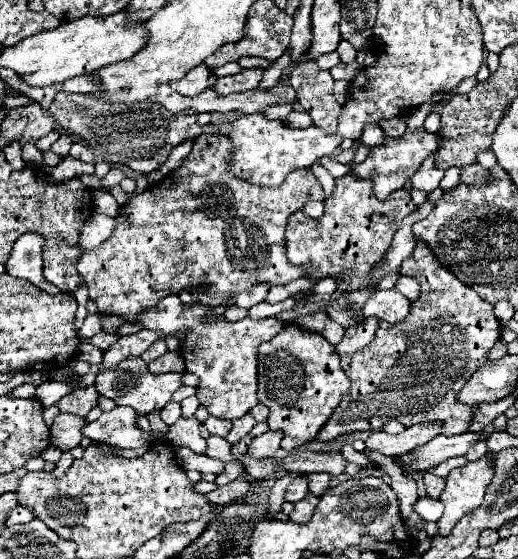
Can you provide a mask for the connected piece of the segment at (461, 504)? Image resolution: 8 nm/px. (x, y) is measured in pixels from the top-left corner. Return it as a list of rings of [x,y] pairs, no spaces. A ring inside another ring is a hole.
[[[481,458],[475,462],[467,462],[463,468],[455,468],[447,476],[445,490],[441,494],[441,502],[445,512],[437,522],[439,536],[449,536],[455,524],[467,514],[479,508],[483,502],[485,490],[493,478],[493,460]]]

